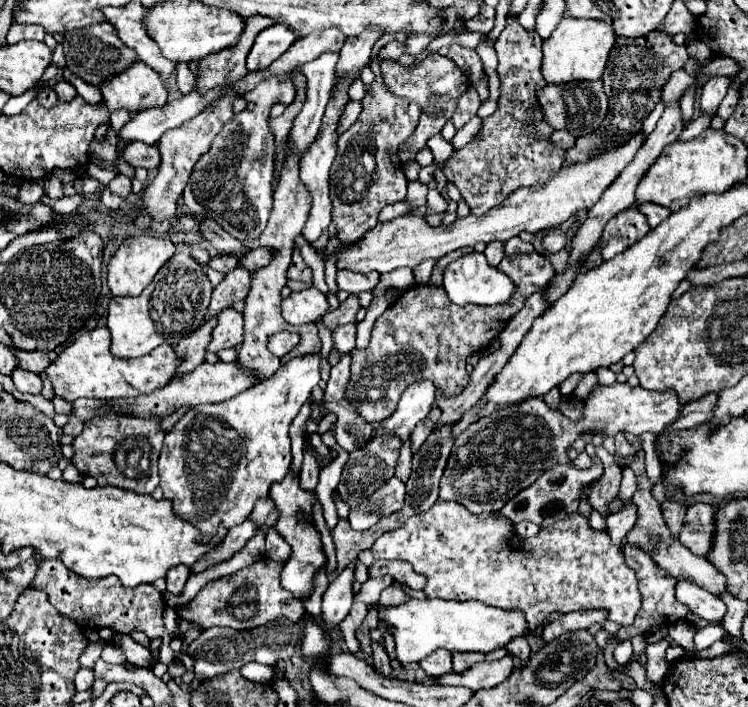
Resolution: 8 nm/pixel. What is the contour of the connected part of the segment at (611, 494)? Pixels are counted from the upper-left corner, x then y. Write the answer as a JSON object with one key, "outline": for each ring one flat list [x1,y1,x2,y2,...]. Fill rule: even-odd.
{"outline":[[613,465,609,471,603,473,601,479,597,479,591,485,591,493,589,493,591,507,597,509,601,515,619,511,623,505,623,501,617,499,619,483,621,483,621,469,617,465]]}

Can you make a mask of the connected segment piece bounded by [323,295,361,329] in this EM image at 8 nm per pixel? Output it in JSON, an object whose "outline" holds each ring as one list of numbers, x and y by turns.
{"outline":[[349,295,349,297,341,303,341,307,339,307,337,311,323,315,323,325,329,327,329,329,335,329,337,325,353,323,353,321,355,321,355,315,357,315,357,311,359,311,359,307,361,307,361,303,359,303,357,295]]}

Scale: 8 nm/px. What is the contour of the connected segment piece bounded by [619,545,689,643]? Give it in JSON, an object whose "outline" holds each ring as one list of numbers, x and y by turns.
{"outline":[[623,545,623,555,627,559,627,565,631,569,635,569,637,573,637,579,639,579,639,591,643,595,643,605,641,605,641,611,637,613,637,619,631,627,627,629,621,629,619,631,619,643,623,643,625,639,631,639,635,635,645,635,651,627,657,627,657,625,663,625,663,627,669,627,681,619,685,619,685,615,689,613,687,605,679,603,675,599,675,583,677,579,667,575,667,571,663,571,661,567,655,567,653,559,649,553,637,549,637,547,631,547,631,545]]}

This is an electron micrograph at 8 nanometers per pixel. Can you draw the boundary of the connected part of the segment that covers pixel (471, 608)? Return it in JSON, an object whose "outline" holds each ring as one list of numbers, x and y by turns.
{"outline":[[407,599,399,605,381,605,373,603,369,609,379,611,379,621,385,623,385,629,391,633,395,641,395,655,397,659,405,663,419,663,427,655,431,655,435,649,447,649,447,651,479,651,489,653,493,649,505,647,513,637,527,635,527,621,521,611,501,611,497,607,489,607,479,601,445,601,445,599]]}

